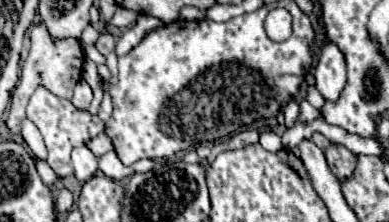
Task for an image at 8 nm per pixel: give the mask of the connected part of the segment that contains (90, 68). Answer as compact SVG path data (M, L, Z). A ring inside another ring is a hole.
M89 58L85 60L85 64L83 64L83 78L93 86L93 90L95 92L101 92L101 88L99 88L99 74L97 74L97 64L95 62L91 62Z

